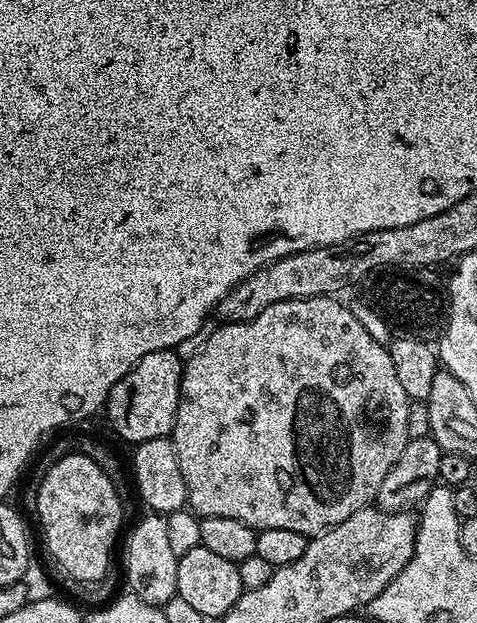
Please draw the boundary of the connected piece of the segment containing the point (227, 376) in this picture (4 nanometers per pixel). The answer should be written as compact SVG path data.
M336 296L326 298L299 298L282 300L262 308L258 316L249 322L226 322L197 348L192 359L184 362L184 375L180 381L180 403L174 420L170 441L178 456L178 468L182 468L182 480L186 480L188 506L200 518L226 516L229 520L242 520L257 532L270 528L286 528L289 532L302 532L309 536L333 530L342 520L354 516L354 512L375 503L376 493L386 480L386 472L394 468L402 448L406 448L409 436L406 432L406 416L409 399L398 384L394 373L394 360L390 360L388 347L374 340L361 321L354 316L351 305L340 303Z

